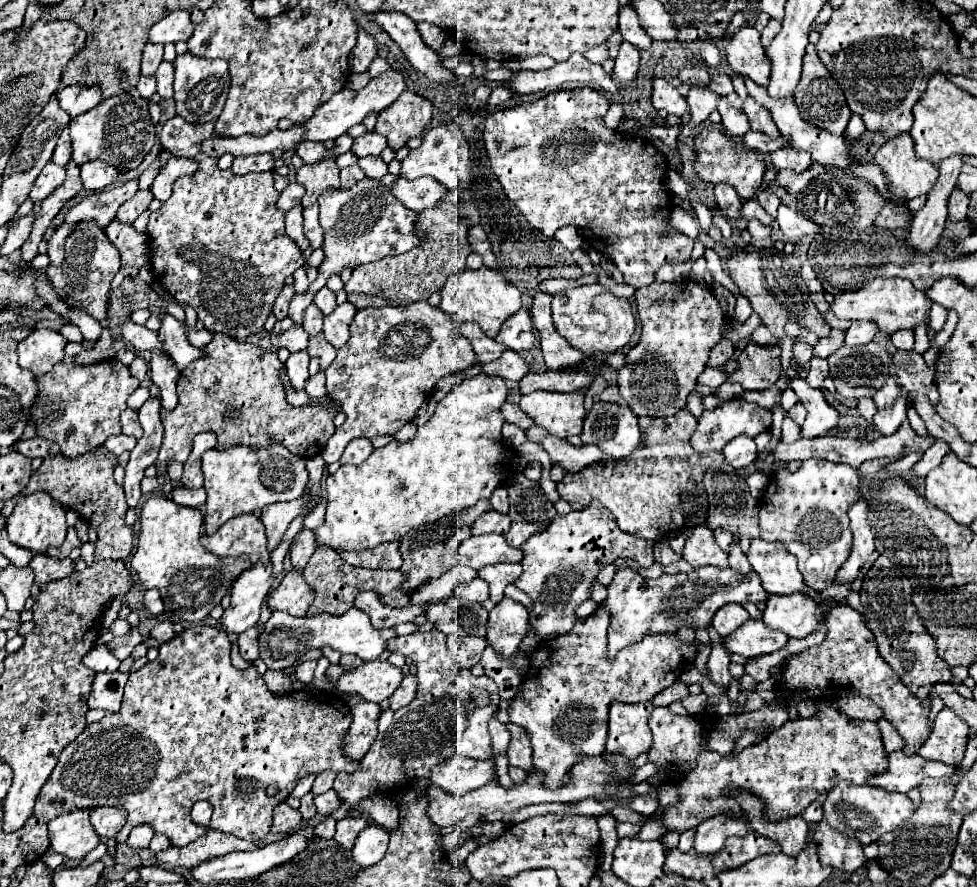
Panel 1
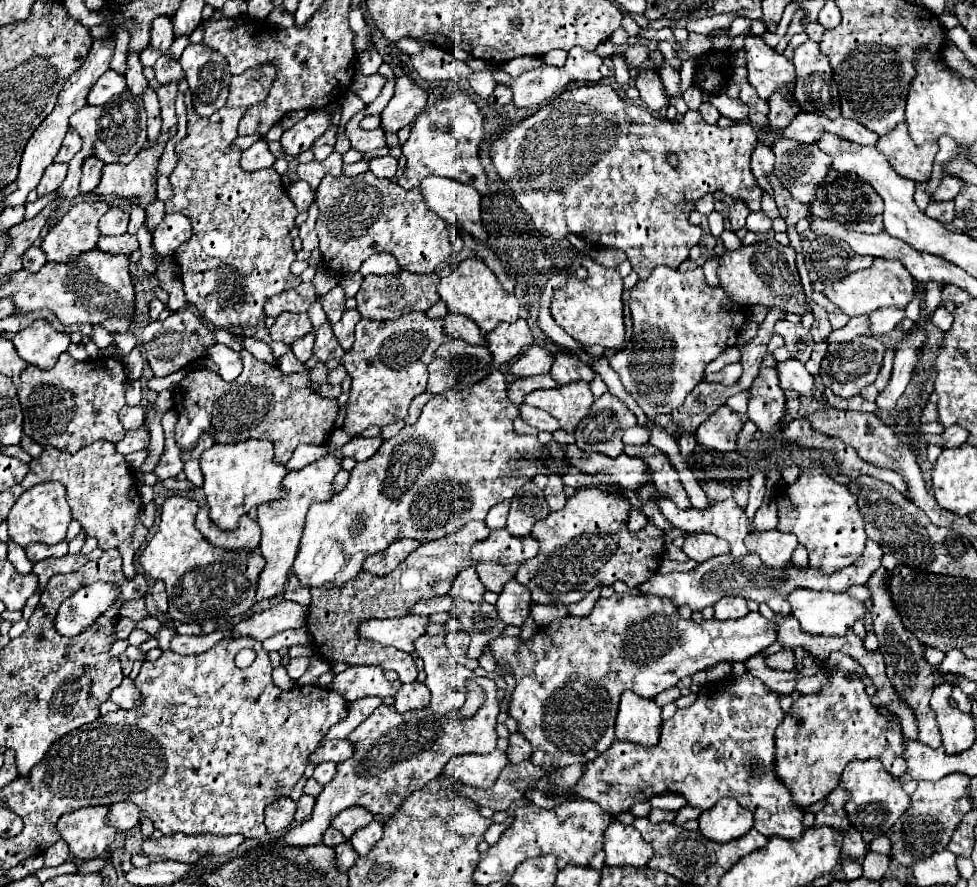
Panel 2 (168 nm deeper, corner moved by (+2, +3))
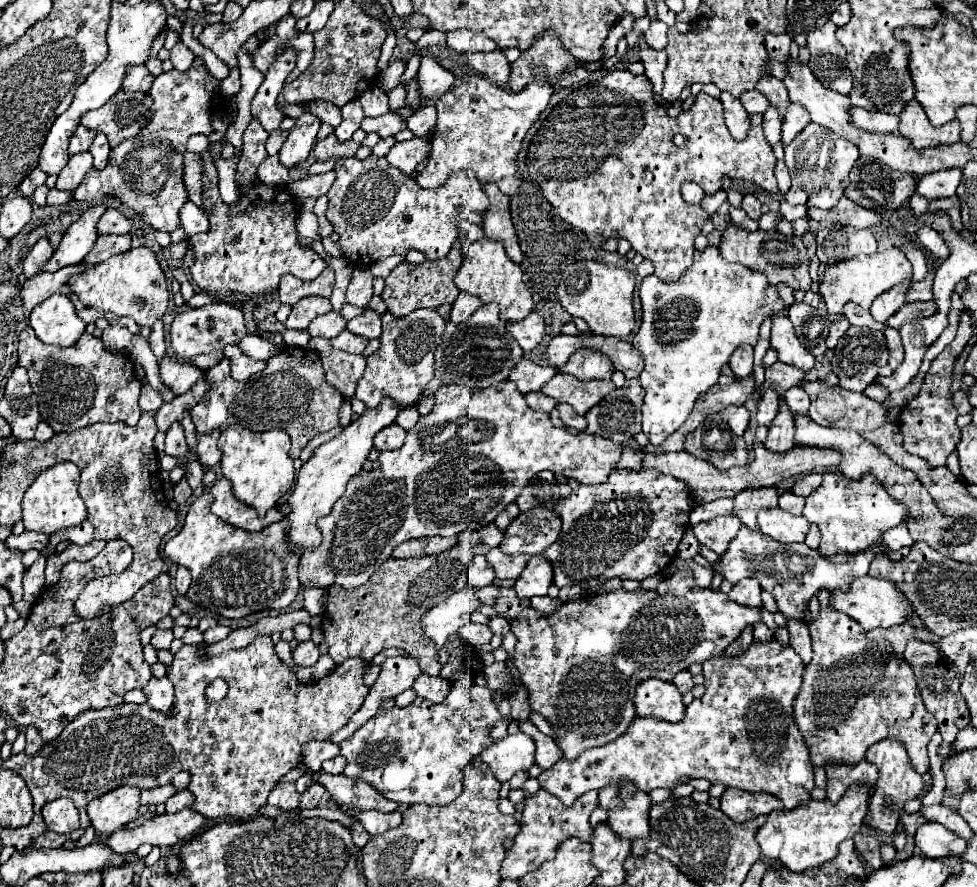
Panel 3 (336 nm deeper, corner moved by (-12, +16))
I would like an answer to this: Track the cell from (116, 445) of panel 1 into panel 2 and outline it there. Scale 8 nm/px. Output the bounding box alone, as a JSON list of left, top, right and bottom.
[116,427,150,455]

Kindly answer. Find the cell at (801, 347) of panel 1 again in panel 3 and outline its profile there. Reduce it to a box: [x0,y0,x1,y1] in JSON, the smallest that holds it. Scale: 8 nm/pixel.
[788,302,830,356]

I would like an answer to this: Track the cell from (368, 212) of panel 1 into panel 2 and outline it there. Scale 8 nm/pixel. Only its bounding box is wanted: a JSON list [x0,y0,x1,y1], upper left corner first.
[316,171,452,275]

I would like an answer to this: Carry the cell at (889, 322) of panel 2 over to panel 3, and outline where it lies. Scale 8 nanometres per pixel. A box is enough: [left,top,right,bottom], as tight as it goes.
[906,270,934,304]

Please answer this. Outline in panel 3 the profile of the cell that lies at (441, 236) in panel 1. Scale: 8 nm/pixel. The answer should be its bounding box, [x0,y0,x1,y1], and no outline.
[380,242,462,316]

